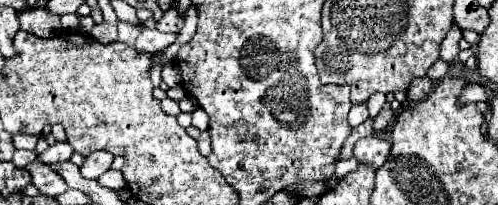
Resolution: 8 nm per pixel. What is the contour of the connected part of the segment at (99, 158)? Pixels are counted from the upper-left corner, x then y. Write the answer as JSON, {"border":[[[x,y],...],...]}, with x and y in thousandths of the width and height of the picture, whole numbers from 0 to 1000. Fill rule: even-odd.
{"border":[[[209,732],[193,737],[173,766],[169,805],[161,815],[161,844],[173,873],[197,873],[225,815],[227,780],[229,761],[223,746]]]}

